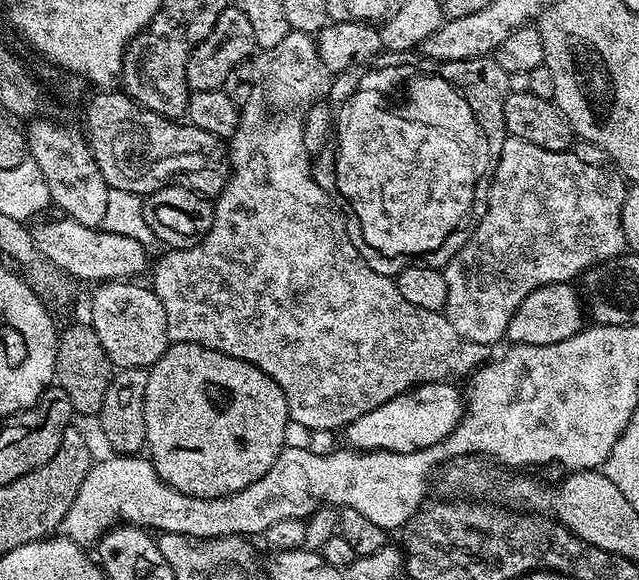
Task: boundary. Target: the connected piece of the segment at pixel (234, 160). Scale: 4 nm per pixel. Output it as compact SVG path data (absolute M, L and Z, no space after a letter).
M289 30L286 38L278 42L278 46L257 51L252 60L254 66L254 90L250 99L240 109L238 130L230 137L228 163L230 175L228 184L214 200L214 222L210 230L194 246L189 248L173 248L165 251L164 257L156 264L156 273L152 276L150 287L158 294L162 302L162 310L166 310L166 330L168 339L173 344L197 344L210 350L218 350L230 358L238 358L242 362L250 362L262 370L278 386L282 386L282 394L286 394L290 405L290 419L302 422L302 426L311 428L313 433L328 432L331 428L343 430L350 422L362 418L362 414L370 414L382 402L395 396L401 396L416 388L419 384L435 384L444 382L452 376L454 358L461 346L460 335L450 326L448 317L443 312L422 310L422 306L413 306L406 302L402 294L398 294L398 286L391 275L383 276L376 268L368 265L368 260L356 249L354 241L348 237L344 229L344 220L336 213L334 205L328 201L324 188L312 177L310 154L304 145L304 123L310 106L321 103L328 91L334 88L334 73L322 62L316 49L315 39L301 32Z

